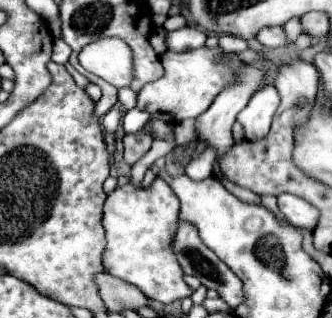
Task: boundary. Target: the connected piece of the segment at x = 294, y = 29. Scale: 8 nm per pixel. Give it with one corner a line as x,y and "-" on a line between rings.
301,17
297,19
291,19
289,23
283,25
283,29
287,31
287,37
289,37
289,43
295,43
295,39
303,33
303,27
301,27

